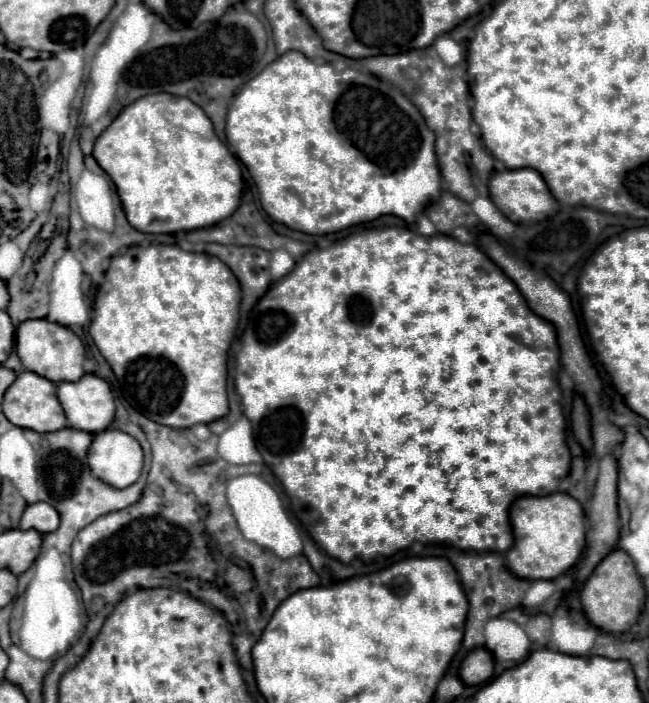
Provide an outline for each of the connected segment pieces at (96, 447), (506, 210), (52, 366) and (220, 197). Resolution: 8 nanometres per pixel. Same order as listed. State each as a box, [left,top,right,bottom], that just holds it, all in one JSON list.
[[87,428,143,488],[489,168,559,224],[15,320,85,382],[93,94,241,234]]

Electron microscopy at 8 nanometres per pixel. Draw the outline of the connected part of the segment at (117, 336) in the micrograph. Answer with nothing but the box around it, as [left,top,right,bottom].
[89,246,241,428]

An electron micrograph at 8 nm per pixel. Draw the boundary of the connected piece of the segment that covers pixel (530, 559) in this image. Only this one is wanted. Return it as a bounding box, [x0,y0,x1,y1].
[507,492,585,580]

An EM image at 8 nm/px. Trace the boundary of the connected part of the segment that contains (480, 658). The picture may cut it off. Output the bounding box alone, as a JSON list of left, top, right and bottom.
[459,648,493,686]

